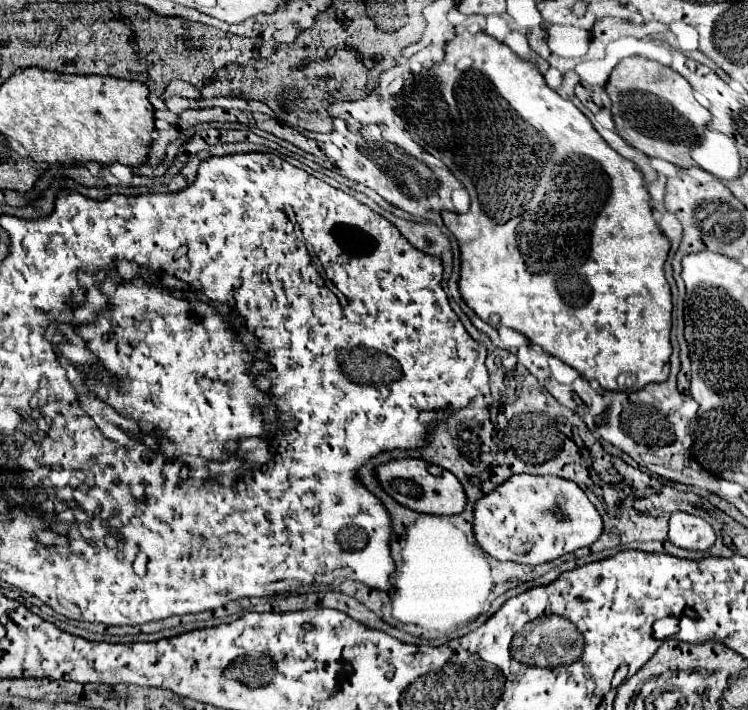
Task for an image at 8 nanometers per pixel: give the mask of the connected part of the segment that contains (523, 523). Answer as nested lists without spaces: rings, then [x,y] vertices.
[[[515,474],[475,502],[473,512],[475,542],[489,556],[531,566],[589,546],[601,532],[603,520],[585,492],[575,482],[559,476]]]

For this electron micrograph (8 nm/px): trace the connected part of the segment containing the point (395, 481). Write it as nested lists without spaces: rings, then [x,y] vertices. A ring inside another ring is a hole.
[[[401,458],[379,464],[375,468],[375,478],[393,500],[397,500],[401,506],[409,510],[453,516],[453,514],[461,514],[465,508],[465,494],[459,480],[449,470],[441,470],[439,476],[433,476],[429,472],[429,464],[423,458]]]

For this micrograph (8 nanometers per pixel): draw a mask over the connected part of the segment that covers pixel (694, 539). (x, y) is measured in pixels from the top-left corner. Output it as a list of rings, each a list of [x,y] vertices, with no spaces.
[[[675,512],[669,520],[667,540],[685,550],[707,552],[715,544],[717,536],[707,520],[687,512]]]

